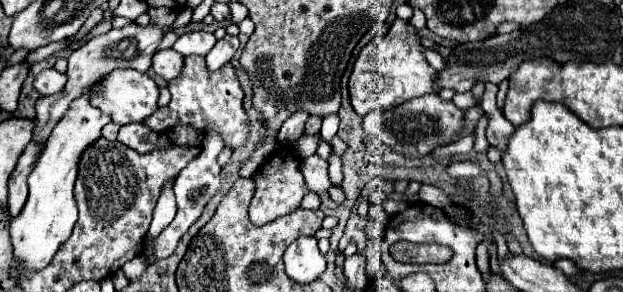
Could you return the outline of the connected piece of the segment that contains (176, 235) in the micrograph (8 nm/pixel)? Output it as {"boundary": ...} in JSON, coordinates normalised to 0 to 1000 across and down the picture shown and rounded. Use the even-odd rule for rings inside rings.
{"boundary":[[[329,462],[326,503],[329,510],[319,524],[319,538],[313,538],[310,551],[303,551],[300,572],[281,613],[281,640],[278,640],[281,647],[281,675],[284,675],[284,736],[281,736],[281,750],[255,798],[255,812],[242,822],[239,812],[233,815],[236,846],[246,853],[252,890],[271,880],[271,866],[284,846],[284,825],[323,743],[326,709],[342,675],[342,661],[352,647],[352,592],[355,592],[355,572],[348,558],[348,531],[358,510],[358,483],[355,483],[352,462]]]}

